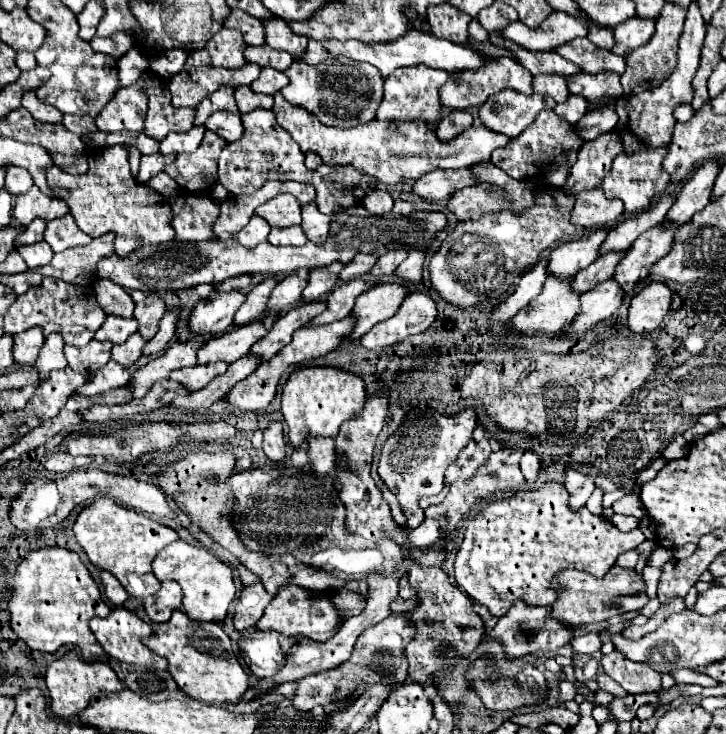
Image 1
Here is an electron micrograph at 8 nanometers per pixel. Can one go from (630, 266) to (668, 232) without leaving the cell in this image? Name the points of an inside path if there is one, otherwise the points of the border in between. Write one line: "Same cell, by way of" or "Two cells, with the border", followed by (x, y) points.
Same cell, by way of (642, 261)

